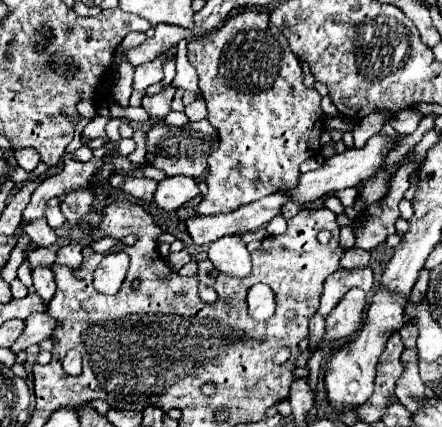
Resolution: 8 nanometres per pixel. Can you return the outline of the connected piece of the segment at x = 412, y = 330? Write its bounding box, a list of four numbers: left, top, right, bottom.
[399,324,419,348]

